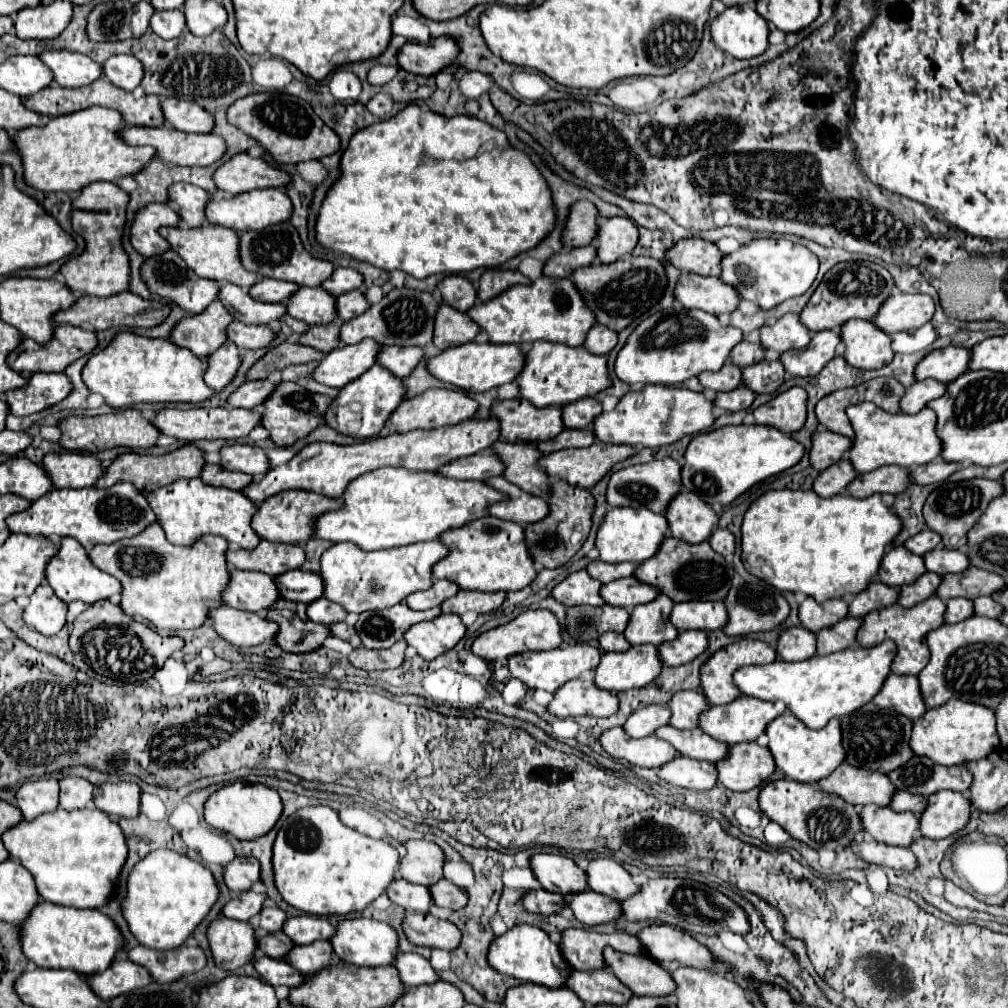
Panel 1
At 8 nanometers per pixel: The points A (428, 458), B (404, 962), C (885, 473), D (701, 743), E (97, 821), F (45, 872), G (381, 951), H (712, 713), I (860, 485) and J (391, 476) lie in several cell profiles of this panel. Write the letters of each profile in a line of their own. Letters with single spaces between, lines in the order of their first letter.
A
B
C I
D
E F
G
H
J

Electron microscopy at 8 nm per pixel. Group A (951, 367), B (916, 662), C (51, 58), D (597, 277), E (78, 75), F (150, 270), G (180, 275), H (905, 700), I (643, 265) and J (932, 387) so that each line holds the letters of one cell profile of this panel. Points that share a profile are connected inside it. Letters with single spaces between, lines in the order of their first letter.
A
B
C E
D I
F G
H
J

